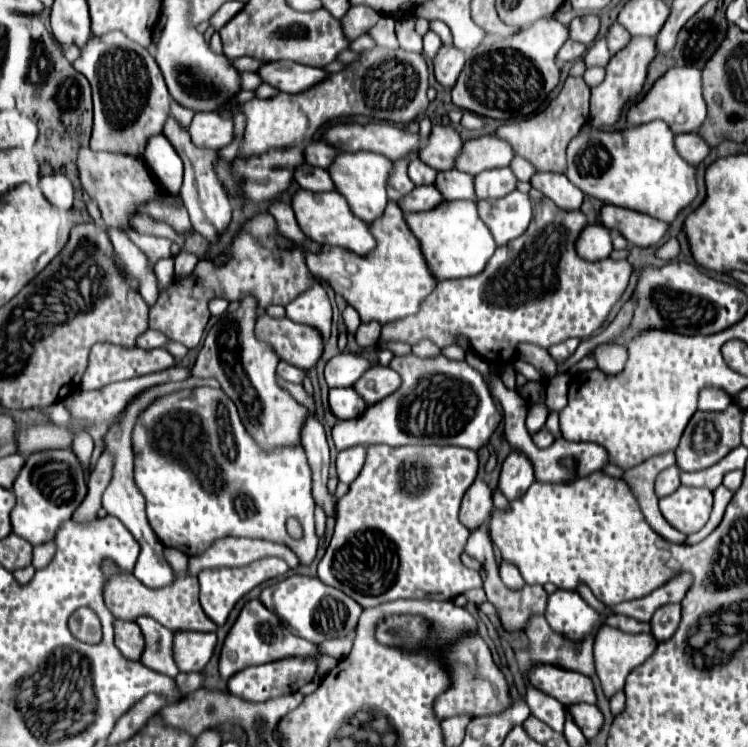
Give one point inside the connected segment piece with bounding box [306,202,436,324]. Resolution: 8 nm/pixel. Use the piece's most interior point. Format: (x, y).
(389, 283)

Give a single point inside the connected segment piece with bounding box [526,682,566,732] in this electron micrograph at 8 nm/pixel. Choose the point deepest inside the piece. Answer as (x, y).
(544, 707)

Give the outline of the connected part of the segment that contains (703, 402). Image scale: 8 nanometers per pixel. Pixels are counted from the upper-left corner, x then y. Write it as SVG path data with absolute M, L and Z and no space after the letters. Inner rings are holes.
M704 388L698 398L698 410L720 412L730 404L730 396L722 388Z

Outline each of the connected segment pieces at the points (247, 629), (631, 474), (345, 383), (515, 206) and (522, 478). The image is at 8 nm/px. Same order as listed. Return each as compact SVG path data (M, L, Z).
M250 600L242 608L240 616L236 618L234 626L230 628L222 652L220 652L220 676L222 680L228 680L238 670L244 670L246 666L266 664L274 660L282 660L286 656L316 656L316 646L308 640L302 640L298 636L292 636L284 630L280 618L272 614L260 600Z
M666 452L660 456L654 456L646 462L642 462L636 468L630 468L622 474L622 480L626 482L626 486L630 488L630 492L634 494L634 498L638 500L638 506L646 518L646 522L650 524L650 528L654 528L656 534L660 534L662 538L670 540L670 542L678 542L682 544L682 540L686 540L686 534L678 532L676 528L672 528L664 516L658 510L658 496L654 494L654 480L656 476L668 468L674 466L676 458L674 452Z
M342 352L334 358L328 360L324 376L326 376L326 384L330 388L348 388L352 386L366 370L370 368L370 362L362 356L356 354L348 354Z
M514 190L498 200L480 200L478 216L490 228L490 234L494 234L494 242L504 246L510 240L522 236L532 220L528 194Z
M510 452L502 464L498 488L508 500L516 500L526 494L530 484L534 482L534 468L530 460L520 452Z

